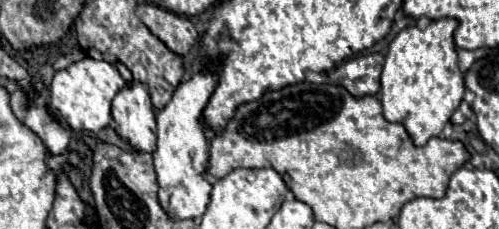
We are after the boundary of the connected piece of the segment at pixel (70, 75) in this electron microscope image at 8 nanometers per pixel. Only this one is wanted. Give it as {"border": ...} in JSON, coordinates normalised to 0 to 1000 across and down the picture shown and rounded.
{"border":[[[170,245],[158,271],[138,279],[134,297],[110,314],[102,384],[98,384],[98,463],[114,480],[114,498],[150,568],[150,576],[186,576],[214,559],[222,533],[222,437],[226,419],[251,376],[251,349],[242,341],[238,306],[210,271],[210,262],[186,262]]]}

